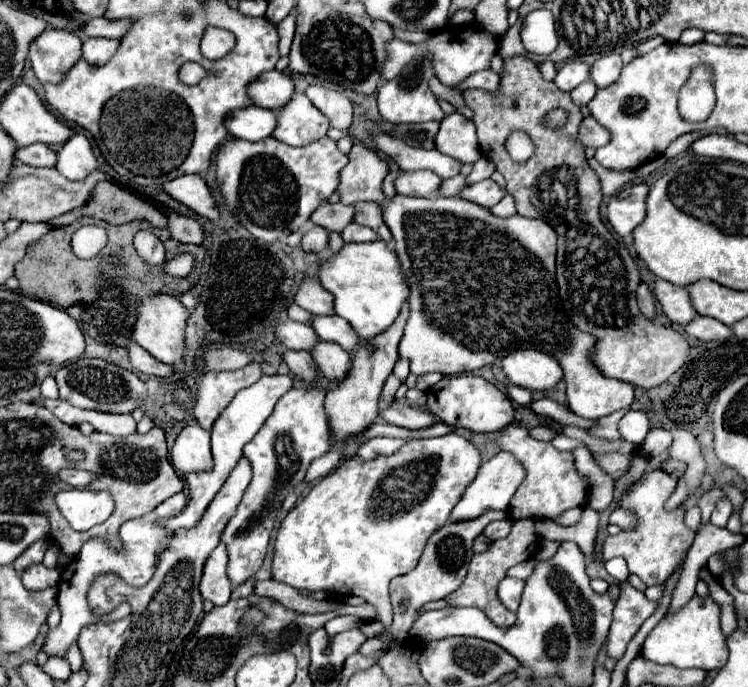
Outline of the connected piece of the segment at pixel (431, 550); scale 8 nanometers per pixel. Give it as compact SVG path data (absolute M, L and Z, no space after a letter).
M486 512L484 516L476 518L476 520L468 520L468 522L456 522L456 524L448 524L444 528L440 528L438 532L434 532L426 544L424 554L420 556L418 566L404 574L398 576L390 582L390 600L392 600L392 608L394 608L394 624L392 624L392 634L396 636L406 636L412 622L416 620L420 608L426 602L432 600L440 600L446 598L448 594L452 594L456 588L460 588L460 584L466 578L468 572L468 564L472 560L472 542L478 534L482 534L484 526L492 520L500 520L506 518L506 512Z

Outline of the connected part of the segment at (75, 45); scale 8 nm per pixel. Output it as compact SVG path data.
M46 28L44 34L36 36L36 40L30 44L30 62L34 74L42 84L58 84L64 72L68 72L68 68L72 68L72 64L76 64L82 56L80 48L82 40L78 34Z

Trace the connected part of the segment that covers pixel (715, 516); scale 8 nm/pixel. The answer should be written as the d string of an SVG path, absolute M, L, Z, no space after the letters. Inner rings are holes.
M722 498L722 500L718 502L718 506L716 506L716 510L712 512L710 522L716 524L716 526L722 526L722 528L724 528L726 522L728 522L728 518L730 518L730 514L732 514L732 504L730 504L728 498Z

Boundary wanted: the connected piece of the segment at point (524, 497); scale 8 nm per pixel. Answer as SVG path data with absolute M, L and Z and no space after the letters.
M510 422L496 438L496 444L500 450L514 454L516 460L522 462L526 468L526 478L510 500L508 516L512 520L518 520L518 518L520 520L524 520L524 518L554 520L556 516L560 516L562 512L566 512L570 508L586 506L588 482L578 474L572 452L560 452L552 444L534 440L520 422Z

